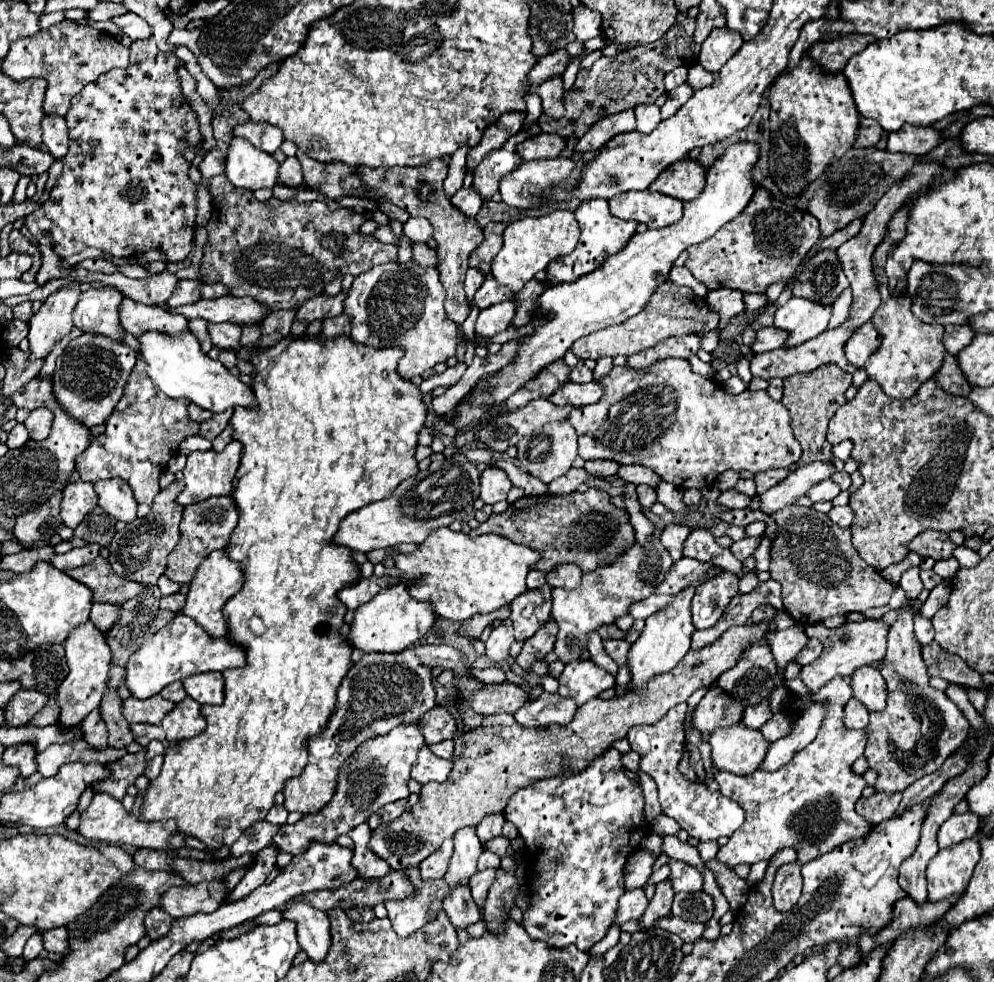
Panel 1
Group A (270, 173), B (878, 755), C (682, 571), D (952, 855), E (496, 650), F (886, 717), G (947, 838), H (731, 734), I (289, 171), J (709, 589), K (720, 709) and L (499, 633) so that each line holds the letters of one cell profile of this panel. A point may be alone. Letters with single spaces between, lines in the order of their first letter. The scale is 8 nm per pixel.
A
B F
C
D
E L
G
H
I
J
K

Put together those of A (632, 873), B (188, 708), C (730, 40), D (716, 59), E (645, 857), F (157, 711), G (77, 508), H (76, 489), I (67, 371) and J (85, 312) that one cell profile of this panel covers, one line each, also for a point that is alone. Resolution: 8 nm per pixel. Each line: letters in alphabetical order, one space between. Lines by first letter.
A E
B
C D
F
G H
I
J

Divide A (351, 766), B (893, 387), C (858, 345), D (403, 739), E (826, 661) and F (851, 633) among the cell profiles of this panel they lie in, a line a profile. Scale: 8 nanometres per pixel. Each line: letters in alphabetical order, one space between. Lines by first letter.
A D
B
C
E F

